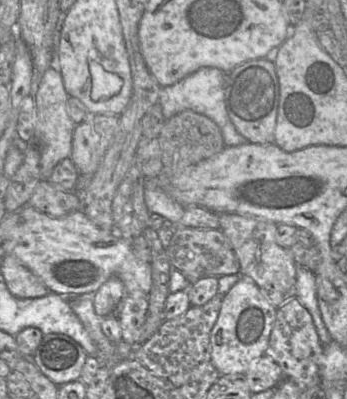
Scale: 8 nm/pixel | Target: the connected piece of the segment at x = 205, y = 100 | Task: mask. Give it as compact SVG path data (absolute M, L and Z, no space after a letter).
M205 67L189 74L173 85L161 87L158 103L162 107L164 118L169 119L181 111L192 110L207 116L218 125L225 146L231 147L246 143L247 140L236 130L226 110L226 75L227 73L218 68Z

